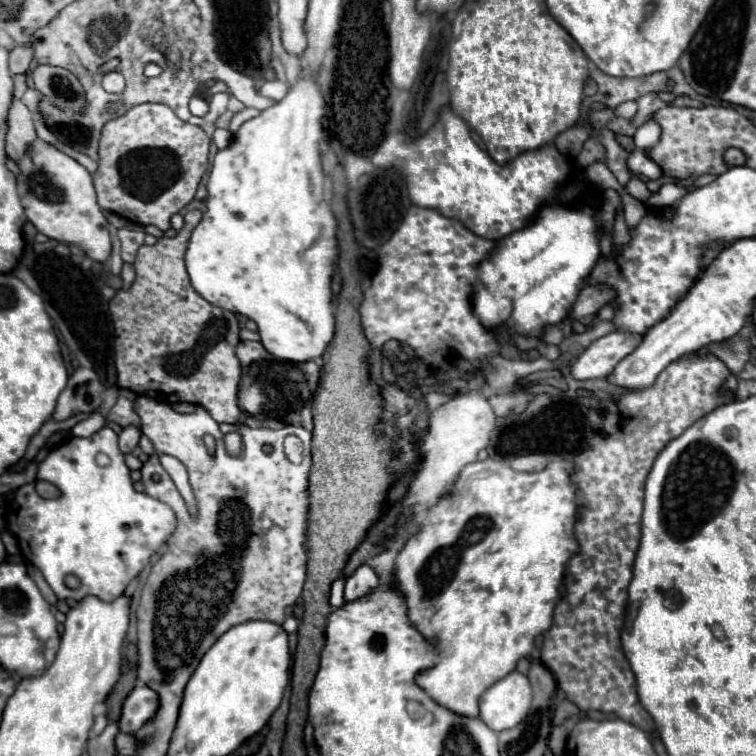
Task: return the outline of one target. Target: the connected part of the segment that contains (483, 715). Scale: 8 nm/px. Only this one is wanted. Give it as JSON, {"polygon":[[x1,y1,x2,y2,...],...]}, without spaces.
{"polygon":[[510,672,492,684,478,700,480,720,494,732,514,728,526,718,532,702,532,688,524,674]]}

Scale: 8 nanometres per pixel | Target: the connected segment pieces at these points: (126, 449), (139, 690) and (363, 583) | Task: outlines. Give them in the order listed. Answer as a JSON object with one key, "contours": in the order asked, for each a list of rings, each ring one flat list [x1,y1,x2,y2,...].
{"contours":[[[126,426,120,434,120,452,122,454,132,454,134,448,138,446,138,440,140,440,140,430,136,426]],[[136,686,128,698,124,700,122,716,118,720,120,732,132,734,136,732,146,720,150,720,158,710,158,696,148,686]],[[362,564,348,580,346,580,346,588,344,588,344,598,346,600,356,600,364,594,368,594,370,590,374,590,380,584,378,574,372,570,370,564]]]}

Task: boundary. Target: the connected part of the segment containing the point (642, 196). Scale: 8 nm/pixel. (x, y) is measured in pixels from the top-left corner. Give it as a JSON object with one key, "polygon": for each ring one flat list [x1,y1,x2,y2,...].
{"polygon":[[636,176,628,180,628,184,624,186,624,190,628,190,628,194,636,196,638,200,648,200,648,196,650,196,650,190,646,188,646,184,640,178,636,178]]}

